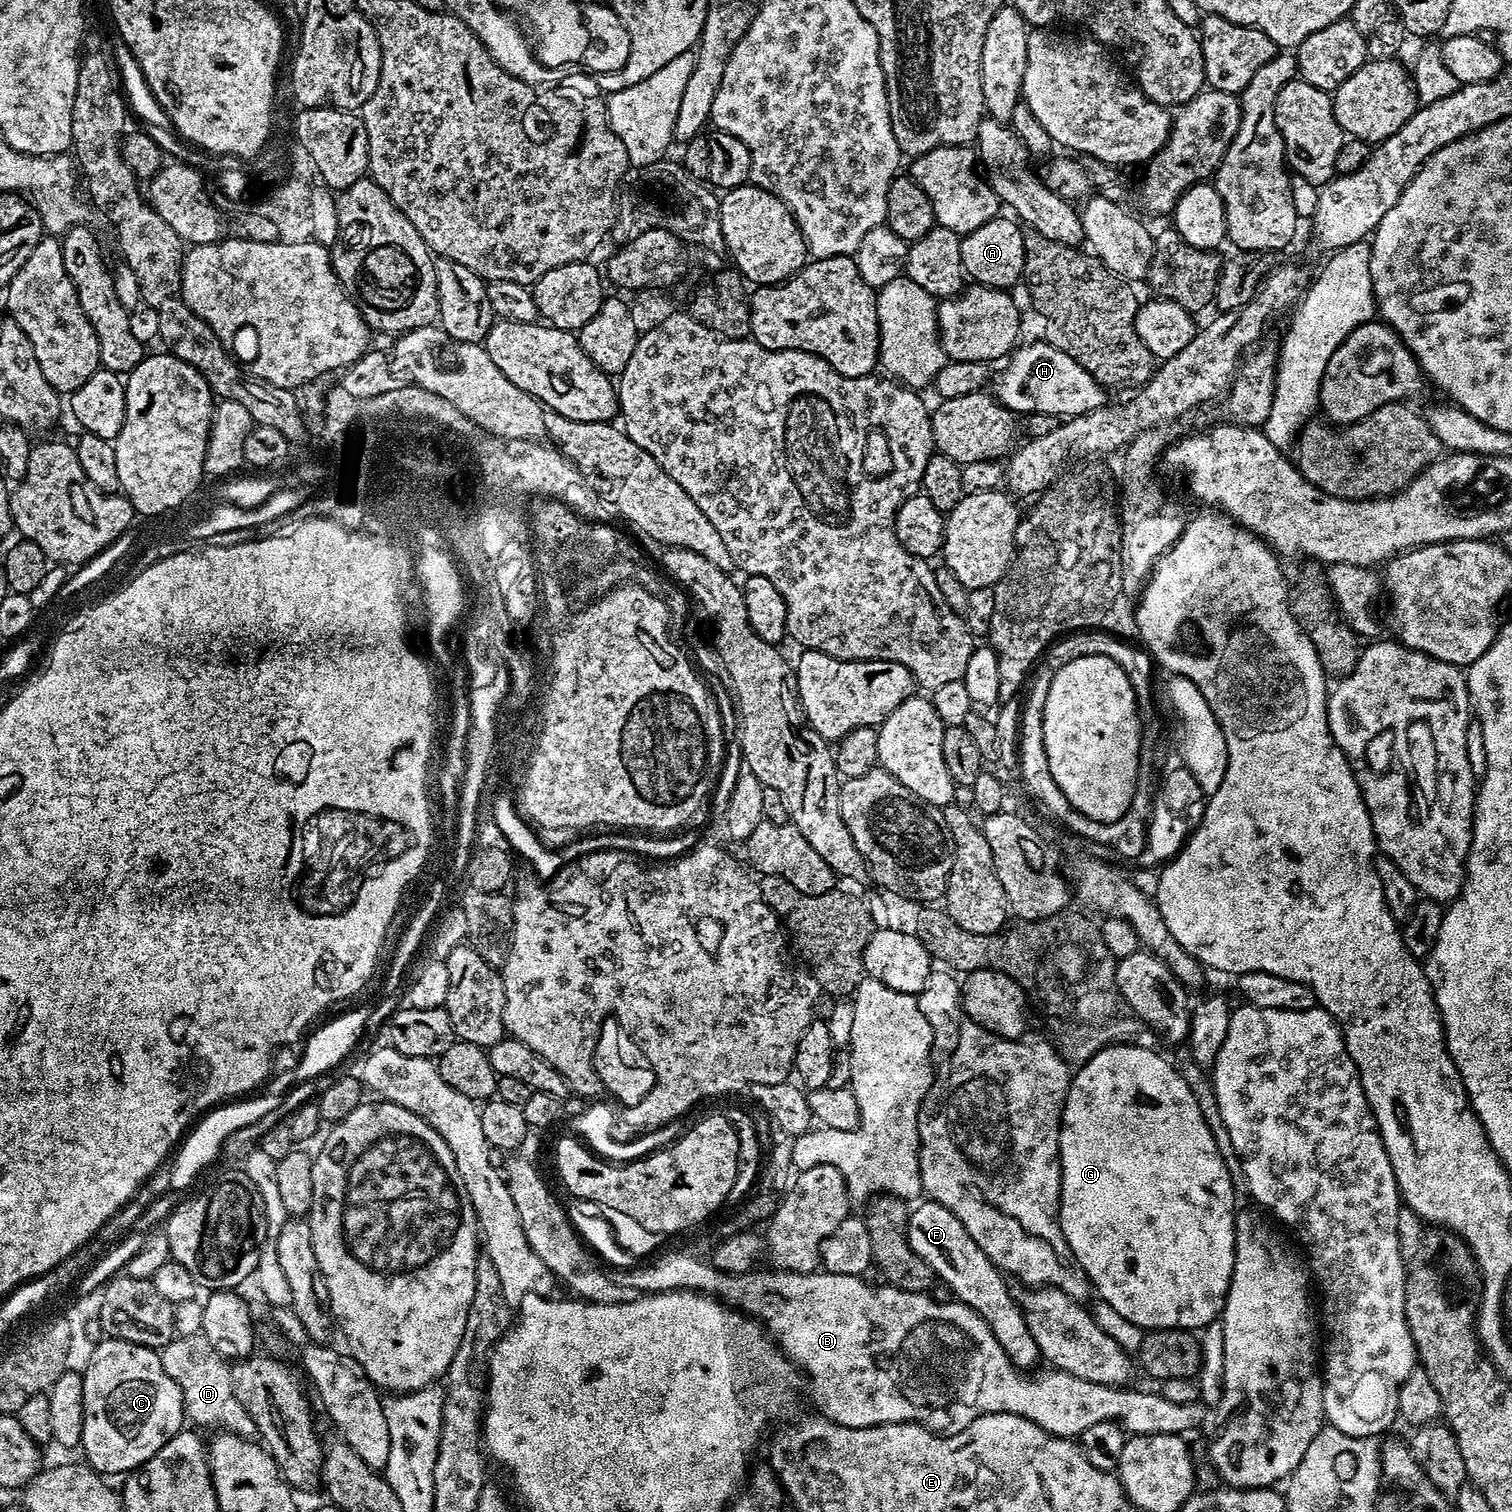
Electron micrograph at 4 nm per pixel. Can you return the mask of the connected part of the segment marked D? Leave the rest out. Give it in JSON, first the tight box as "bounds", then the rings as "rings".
{"bounds":[159,1332,257,1438],"rings":[[[203,1332],[193,1336],[176,1336],[159,1349],[159,1353],[162,1370],[166,1370],[166,1374],[178,1382],[178,1390],[182,1390],[184,1414],[191,1423],[193,1420],[204,1428],[233,1432],[249,1438],[257,1435],[252,1416],[246,1414],[242,1402],[236,1400],[229,1361],[220,1356],[214,1346],[210,1346]]]}

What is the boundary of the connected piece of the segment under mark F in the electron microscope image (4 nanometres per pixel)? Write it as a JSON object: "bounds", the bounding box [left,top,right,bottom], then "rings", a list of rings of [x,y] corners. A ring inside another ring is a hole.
{"bounds":[908,1199,1041,1370],"rings":[[[925,1199],[917,1203],[909,1214],[908,1240],[914,1253],[928,1264],[935,1279],[950,1286],[955,1299],[974,1309],[986,1326],[990,1326],[994,1338],[998,1338],[998,1346],[1006,1350],[1012,1364],[1021,1370],[1032,1370],[1039,1365],[1036,1363],[1041,1363],[1038,1342],[1034,1342],[1034,1334],[1030,1334],[1030,1326],[1026,1326],[1026,1318],[1017,1297],[1014,1292],[1012,1296],[1008,1289],[1009,1281],[1005,1273],[984,1253],[982,1246],[970,1238],[966,1226],[962,1226],[953,1212],[935,1200]]]}

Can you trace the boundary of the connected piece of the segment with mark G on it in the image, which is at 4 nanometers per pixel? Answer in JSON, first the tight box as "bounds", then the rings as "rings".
{"bounds":[1059,1042,1238,1330],"rings":[[[1136,1042],[1112,1043],[1094,1054],[1084,1064],[1075,1069],[1068,1085],[1066,1102],[1060,1119],[1060,1187],[1059,1222],[1062,1234],[1074,1254],[1074,1258],[1088,1275],[1089,1285],[1097,1292],[1099,1299],[1109,1303],[1114,1310],[1136,1323],[1143,1330],[1153,1328],[1186,1328],[1201,1330],[1212,1319],[1224,1311],[1224,1299],[1230,1286],[1234,1270],[1234,1234],[1236,1233],[1236,1214],[1238,1195],[1231,1184],[1226,1163],[1218,1154],[1217,1143],[1202,1118],[1201,1111],[1194,1100],[1186,1082],[1179,1076],[1172,1060],[1159,1056],[1152,1048],[1139,1048]]]}

